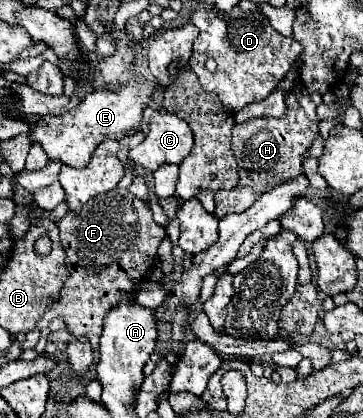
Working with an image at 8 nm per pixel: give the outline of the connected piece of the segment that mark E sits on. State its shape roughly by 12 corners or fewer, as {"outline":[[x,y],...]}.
{"outline":[[160,86],[94,90],[30,132],[48,160],[84,168],[142,122]]}

